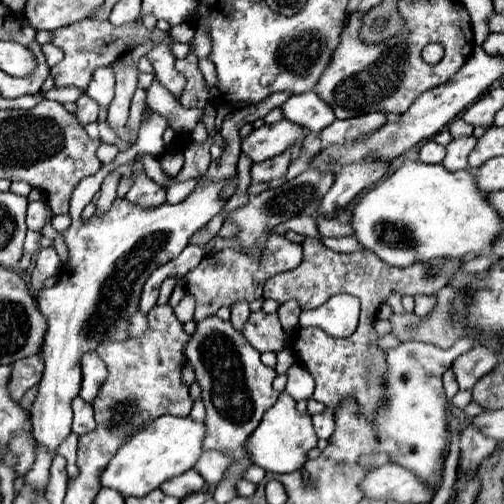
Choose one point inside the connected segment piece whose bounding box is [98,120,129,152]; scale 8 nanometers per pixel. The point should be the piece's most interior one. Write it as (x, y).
(107, 135)

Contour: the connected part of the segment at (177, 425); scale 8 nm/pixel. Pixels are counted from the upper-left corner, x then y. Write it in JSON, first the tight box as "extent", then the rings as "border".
{"extent":[101,416,205,498],"border":[[[161,416],[153,420],[153,424],[141,428],[135,436],[129,438],[129,442],[125,442],[117,450],[117,454],[101,474],[101,486],[121,492],[123,498],[141,498],[159,488],[165,480],[191,470],[203,452],[203,436],[205,424],[193,422],[191,418]]]}

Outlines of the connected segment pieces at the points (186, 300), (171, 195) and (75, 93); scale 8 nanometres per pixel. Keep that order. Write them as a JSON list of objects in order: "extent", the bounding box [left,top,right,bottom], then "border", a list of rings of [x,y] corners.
[{"extent":[173,294,195,322],"border":[[[185,294],[183,300],[173,308],[173,312],[175,312],[175,316],[181,322],[191,322],[193,320],[193,312],[195,312],[195,300],[193,300],[193,296]]]},{"extent":[167,176,201,204],"border":[[[201,176],[197,180],[185,180],[185,184],[171,184],[169,192],[167,192],[167,202],[177,204],[177,202],[181,202],[181,198],[187,198],[199,180],[201,180]]]},{"extent":[43,88,83,102],"border":[[[53,88],[53,90],[49,90],[47,94],[43,94],[45,98],[51,98],[51,100],[57,100],[57,102],[75,102],[79,96],[83,94],[83,90],[81,88]]]}]

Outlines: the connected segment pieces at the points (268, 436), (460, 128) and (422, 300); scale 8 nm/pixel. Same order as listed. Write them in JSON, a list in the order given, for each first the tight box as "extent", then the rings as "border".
[{"extent":[247,392,317,474],"border":[[[287,392],[279,394],[277,404],[265,412],[265,420],[261,420],[259,428],[247,440],[247,450],[251,452],[253,464],[265,468],[267,472],[285,472],[285,474],[299,470],[307,460],[307,452],[315,446],[317,436],[311,424],[311,416],[299,414],[295,408],[295,400]]]},{"extent":[449,118,473,138],"border":[[[457,118],[457,120],[453,120],[453,122],[449,124],[449,132],[451,132],[453,138],[471,136],[471,134],[473,134],[473,126],[469,126],[469,124],[465,124],[461,118]]]},{"extent":[415,296,435,314],"border":[[[415,296],[415,314],[429,314],[435,306],[433,296]]]}]

